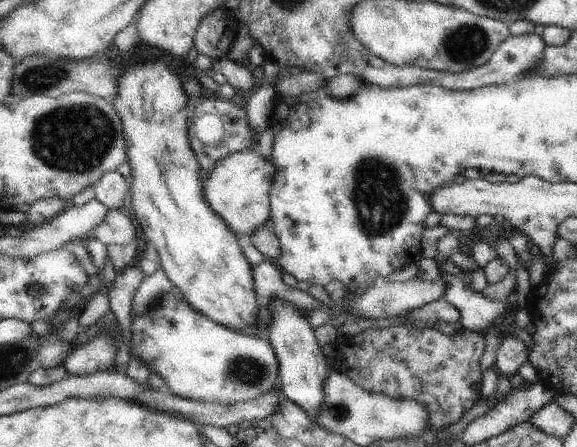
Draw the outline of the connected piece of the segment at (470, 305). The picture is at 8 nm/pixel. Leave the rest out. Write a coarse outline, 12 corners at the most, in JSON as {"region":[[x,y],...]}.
{"region":[[460,273],[444,278],[444,299],[460,324],[486,331],[510,307],[466,288]]}

